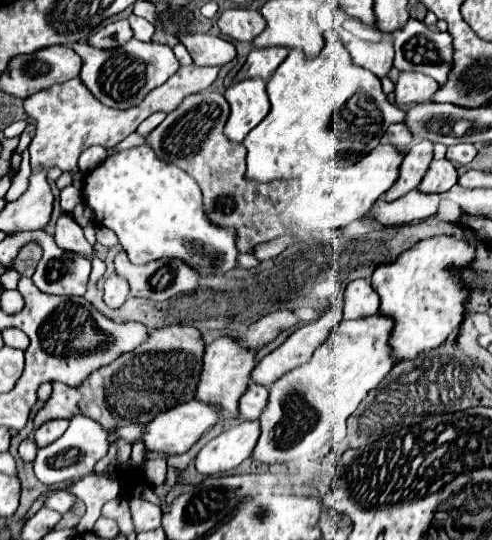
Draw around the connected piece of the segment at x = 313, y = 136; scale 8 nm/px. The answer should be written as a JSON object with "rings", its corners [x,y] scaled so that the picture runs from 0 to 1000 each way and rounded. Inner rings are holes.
{"rings":[[[671,57],[663,65],[663,83],[659,83],[654,98],[634,113],[618,109],[618,98],[610,98],[610,91],[602,91],[602,94],[593,91],[585,98],[585,106],[577,109],[577,117],[549,143],[541,169],[545,169],[549,194],[553,194],[549,209],[533,220],[533,228],[524,235],[516,235],[504,246],[504,254],[492,265],[504,276],[500,331],[524,335],[524,339],[610,328],[626,306],[634,306],[638,298],[667,287],[671,261],[687,276],[683,294],[695,306],[720,306],[772,265],[776,250],[785,246],[785,239],[797,228],[817,228],[821,213],[825,213],[805,191],[789,187],[789,180],[776,169],[772,146],[756,131],[736,128],[715,117],[711,98],[703,94],[703,87],[695,83],[691,69],[679,57]]]}

